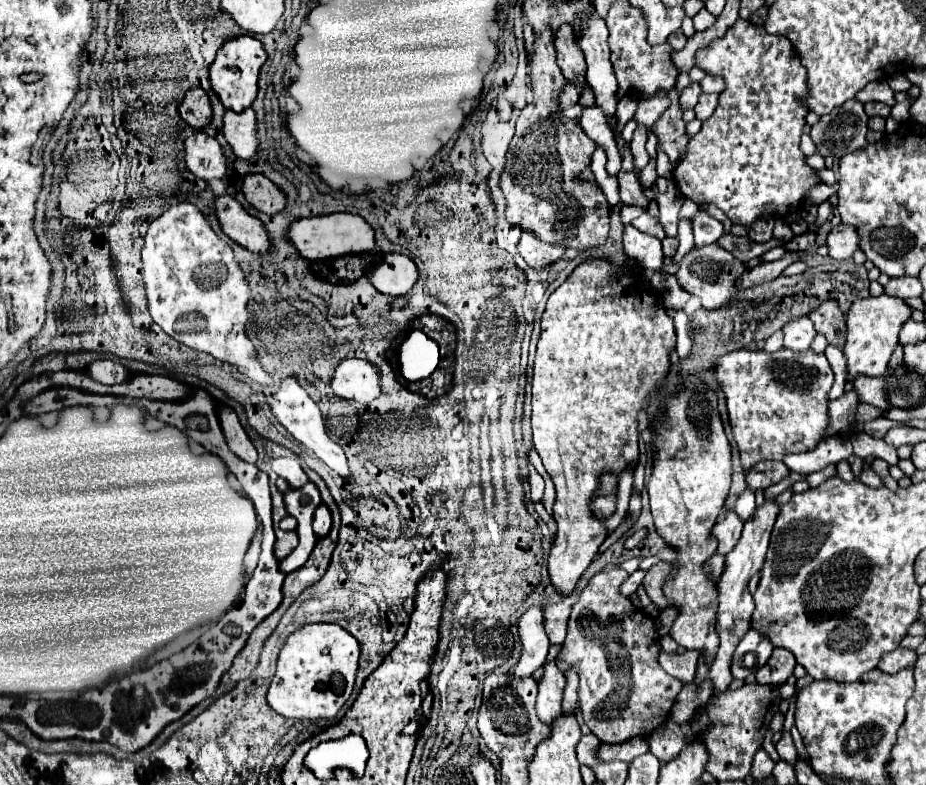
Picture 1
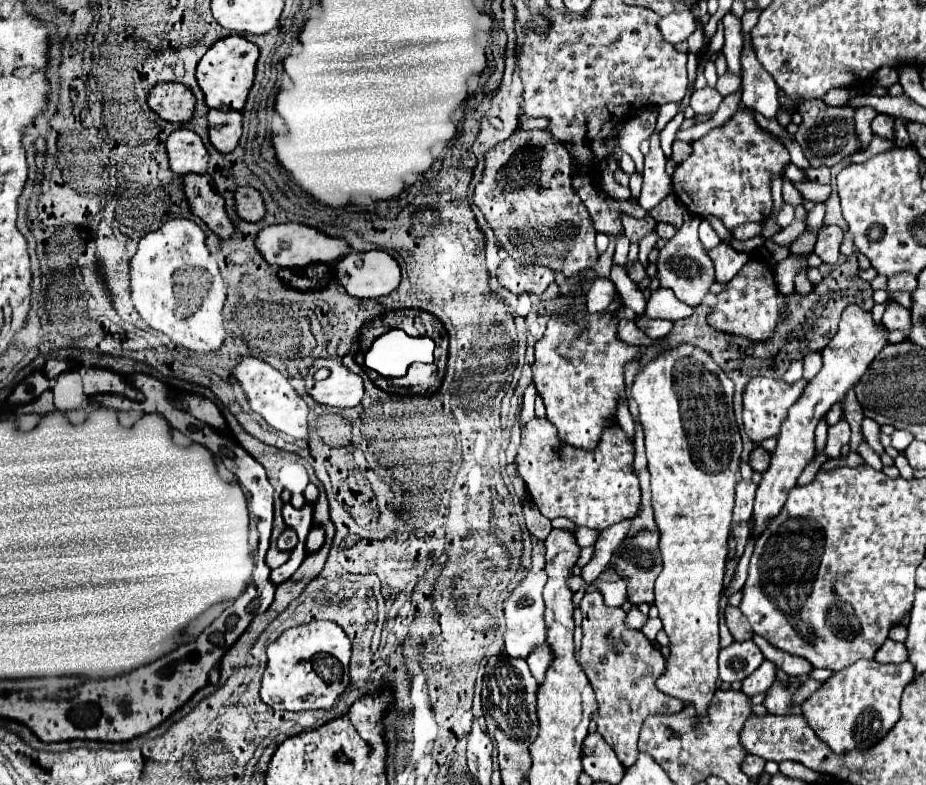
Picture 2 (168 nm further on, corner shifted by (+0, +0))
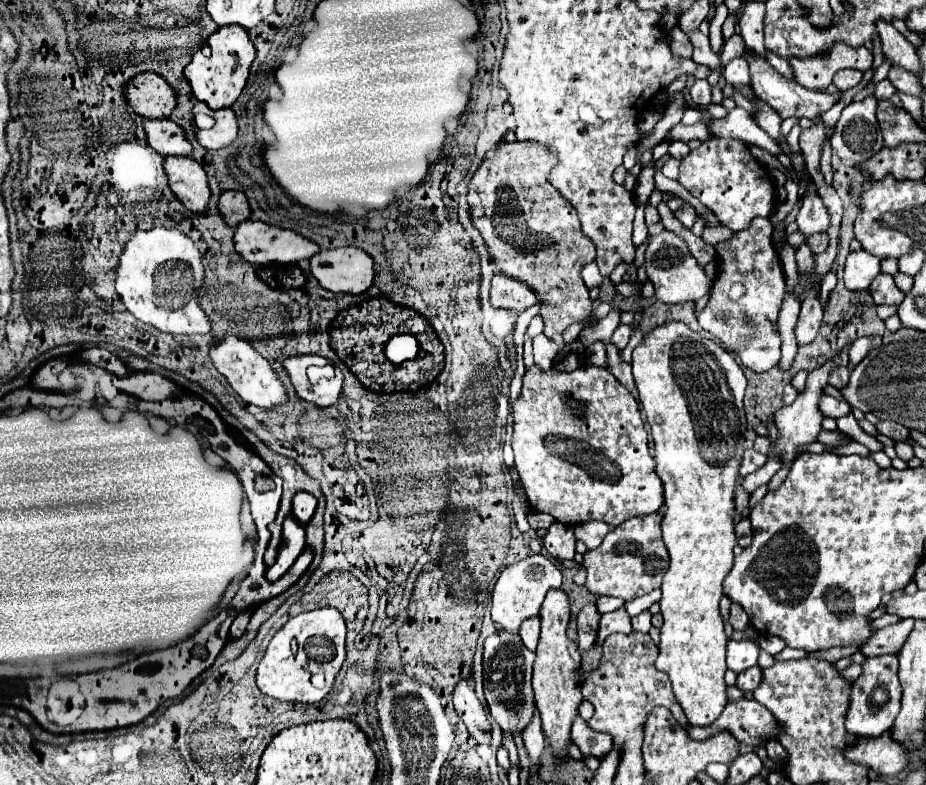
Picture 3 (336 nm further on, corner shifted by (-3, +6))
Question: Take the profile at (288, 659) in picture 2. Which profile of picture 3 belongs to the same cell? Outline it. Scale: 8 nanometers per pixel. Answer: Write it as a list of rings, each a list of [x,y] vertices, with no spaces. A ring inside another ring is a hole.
[[[333,607],[301,613],[289,619],[269,641],[269,647],[257,669],[259,689],[279,701],[317,703],[329,695],[335,677],[345,661],[345,621]],[[313,675],[323,675],[323,687],[311,683]]]

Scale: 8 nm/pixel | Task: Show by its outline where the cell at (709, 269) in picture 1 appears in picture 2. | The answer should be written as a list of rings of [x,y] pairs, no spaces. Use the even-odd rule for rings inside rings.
[[[686,213],[682,229],[672,239],[666,241],[666,245],[660,249],[658,261],[656,261],[660,287],[674,291],[674,295],[690,307],[696,307],[714,283],[714,265],[712,265],[706,249],[702,247],[700,239],[698,239],[700,221],[702,221],[702,217],[698,217],[694,213]]]

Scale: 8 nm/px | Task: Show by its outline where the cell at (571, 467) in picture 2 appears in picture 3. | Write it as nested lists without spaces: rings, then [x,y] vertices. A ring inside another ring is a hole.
[[[587,361],[573,373],[559,373],[555,369],[543,373],[533,365],[525,371],[521,395],[513,405],[513,423],[515,467],[533,511],[549,513],[555,521],[565,525],[605,521],[611,527],[617,527],[631,517],[655,513],[663,505],[663,485],[655,475],[655,461],[647,447],[647,431],[637,401],[609,371]],[[565,393],[587,403],[583,419],[575,419],[575,415],[567,411],[567,405],[563,403]]]

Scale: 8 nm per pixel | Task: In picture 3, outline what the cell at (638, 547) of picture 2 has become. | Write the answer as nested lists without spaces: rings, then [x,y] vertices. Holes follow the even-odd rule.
[[[661,513],[631,517],[627,523],[615,527],[595,551],[587,551],[583,563],[587,569],[589,591],[631,601],[661,587],[661,579],[667,571],[667,549],[661,539],[659,523]]]

